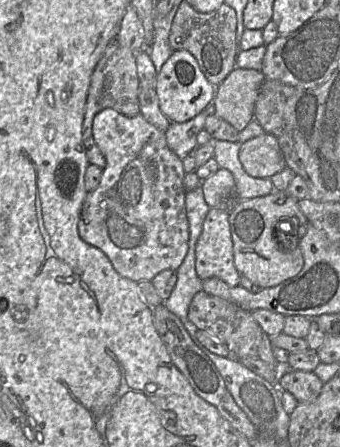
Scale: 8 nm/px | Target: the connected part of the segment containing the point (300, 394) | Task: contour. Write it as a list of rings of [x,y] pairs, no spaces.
[[[291,370],[279,379],[278,388],[290,392],[300,403],[314,400],[323,384],[313,371]]]

